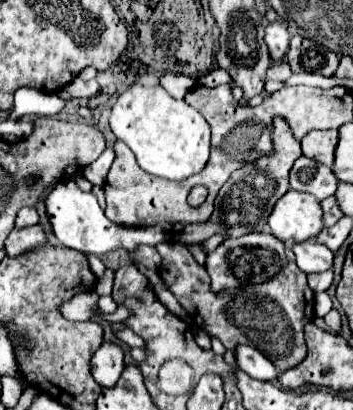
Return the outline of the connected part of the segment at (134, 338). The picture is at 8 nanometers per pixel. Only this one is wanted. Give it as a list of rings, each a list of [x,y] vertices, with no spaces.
[[[123,329],[123,331],[117,331],[117,335],[127,343],[127,345],[131,345],[131,347],[139,347],[139,349],[145,349],[145,341],[137,335],[137,333],[133,333],[131,329]]]

